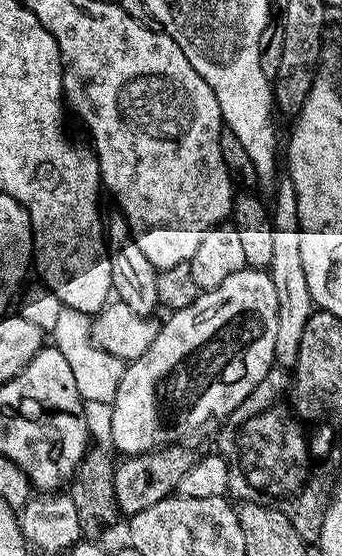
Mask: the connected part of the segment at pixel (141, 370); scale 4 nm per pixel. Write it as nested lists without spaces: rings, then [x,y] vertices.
[[[247,268],[240,272],[232,272],[224,284],[220,284],[214,290],[208,290],[199,293],[194,301],[192,312],[185,310],[175,310],[169,315],[170,318],[161,327],[157,327],[154,339],[150,342],[149,348],[135,362],[129,363],[123,372],[123,378],[120,380],[116,391],[114,403],[112,405],[112,431],[117,453],[122,456],[137,456],[139,454],[149,454],[151,450],[169,447],[180,438],[186,438],[193,430],[198,430],[205,424],[209,418],[225,419],[230,416],[245,397],[252,392],[265,377],[268,377],[275,365],[274,347],[276,345],[277,328],[277,294],[276,286],[272,278],[265,269]]]

